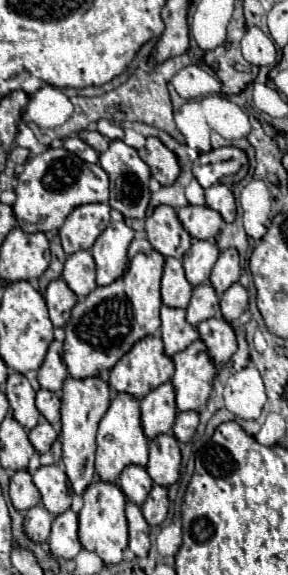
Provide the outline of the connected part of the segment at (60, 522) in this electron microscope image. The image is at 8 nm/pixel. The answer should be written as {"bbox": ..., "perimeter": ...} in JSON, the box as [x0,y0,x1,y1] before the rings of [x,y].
{"bbox":[47,511,81,559],"perimeter":[[[75,511],[61,513],[53,521],[51,535],[47,539],[51,553],[61,559],[75,559],[77,553],[81,551],[81,541],[79,541],[79,521]]]}

